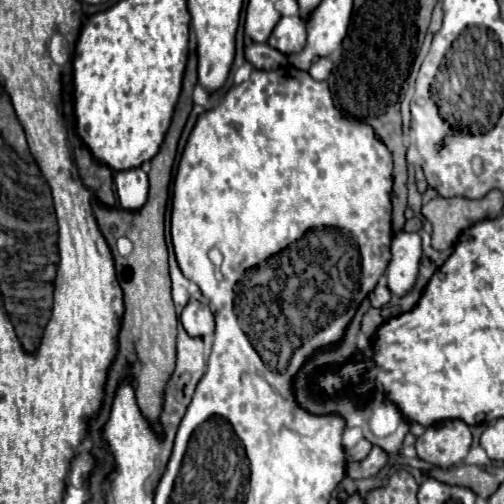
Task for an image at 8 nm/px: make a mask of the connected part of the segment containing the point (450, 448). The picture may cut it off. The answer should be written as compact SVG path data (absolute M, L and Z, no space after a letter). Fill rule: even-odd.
M460 419L430 425L416 439L418 457L442 469L464 461L464 457L470 451L470 445L472 445L470 427Z

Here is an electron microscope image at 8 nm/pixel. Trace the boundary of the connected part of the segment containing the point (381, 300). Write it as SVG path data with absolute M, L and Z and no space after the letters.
M380 281L378 287L370 293L370 303L372 303L374 309L380 309L380 307L384 307L388 301L390 301L390 293L388 293L388 287L386 287L386 281Z

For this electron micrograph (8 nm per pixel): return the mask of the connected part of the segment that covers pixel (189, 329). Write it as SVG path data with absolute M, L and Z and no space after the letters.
M190 299L190 303L184 307L184 311L180 315L180 321L182 321L182 325L184 325L184 329L190 337L204 337L204 335L214 333L212 311L196 299Z

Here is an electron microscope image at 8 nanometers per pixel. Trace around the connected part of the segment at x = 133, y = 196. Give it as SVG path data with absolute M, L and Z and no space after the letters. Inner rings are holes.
M136 167L116 173L116 189L124 209L140 209L148 195L148 175Z

